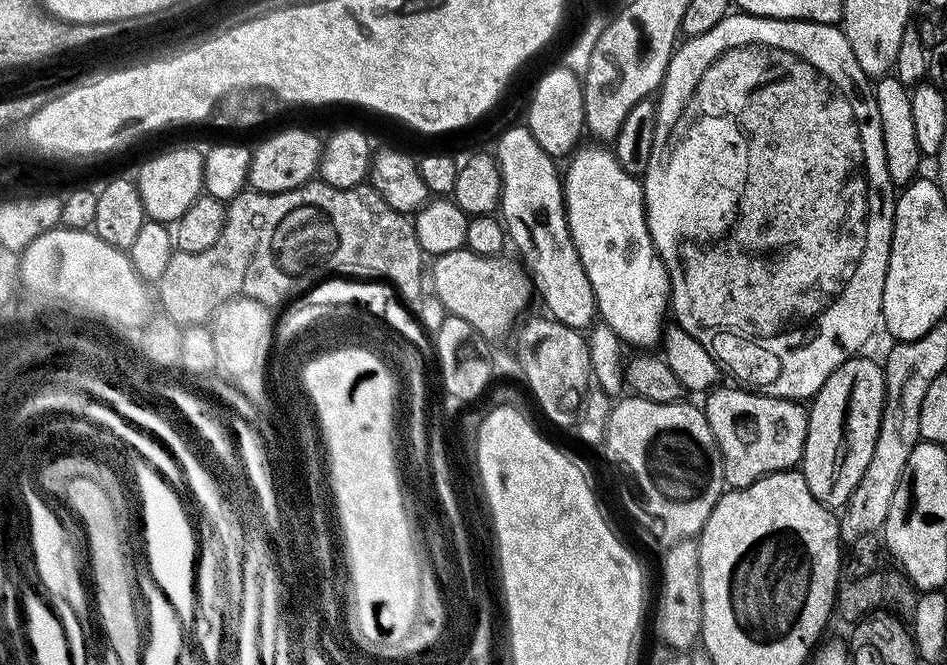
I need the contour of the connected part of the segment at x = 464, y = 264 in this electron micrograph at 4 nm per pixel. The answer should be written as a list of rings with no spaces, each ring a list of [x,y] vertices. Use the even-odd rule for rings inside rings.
[[[465,246],[450,254],[435,257],[430,264],[430,288],[441,300],[445,313],[466,318],[466,322],[470,322],[470,326],[474,326],[474,330],[478,330],[478,334],[482,334],[489,342],[500,340],[507,332],[509,335],[513,331],[516,312],[522,311],[527,306],[528,299],[533,299],[534,296],[532,281],[527,271],[519,263],[511,264],[504,259],[500,256],[479,256]]]

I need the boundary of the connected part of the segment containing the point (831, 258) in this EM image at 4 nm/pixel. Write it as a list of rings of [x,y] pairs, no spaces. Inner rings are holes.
[[[729,14],[729,16],[728,16],[728,17],[726,17],[726,18],[725,18],[725,20],[723,20],[723,21],[722,21],[722,22],[718,22],[718,26],[714,26],[714,30],[706,30],[706,34],[698,34],[698,35],[697,35],[697,36],[689,36],[689,37],[687,37],[687,39],[685,39],[685,40],[684,40],[684,41],[683,41],[683,43],[681,43],[681,44],[680,44],[680,45],[679,45],[679,47],[677,47],[677,49],[676,49],[676,51],[675,51],[675,52],[673,52],[673,53],[672,53],[672,57],[671,57],[671,58],[670,58],[670,62],[669,62],[669,63],[668,63],[668,69],[667,69],[667,70],[666,70],[666,74],[665,74],[665,75],[664,75],[664,83],[663,83],[663,84],[661,84],[661,85],[660,85],[660,87],[659,87],[659,89],[658,89],[658,97],[659,97],[659,96],[660,96],[660,100],[659,100],[659,99],[657,99],[657,100],[656,100],[656,101],[655,101],[655,106],[656,106],[656,129],[655,129],[655,130],[654,130],[654,146],[653,146],[653,147],[652,147],[652,149],[651,149],[651,150],[650,150],[650,166],[646,166],[646,170],[645,170],[645,171],[644,171],[644,175],[643,175],[643,177],[642,177],[642,183],[643,183],[643,185],[644,185],[644,209],[645,209],[645,210],[646,210],[646,214],[647,214],[647,215],[648,215],[648,228],[656,228],[656,216],[664,216],[664,212],[700,212],[700,192],[708,192],[708,188],[716,188],[716,180],[720,180],[720,188],[724,188],[724,184],[732,184],[732,188],[736,188],[736,184],[742,184],[742,188],[740,188],[740,194],[738,194],[738,198],[736,198],[736,202],[734,202],[734,210],[732,210],[732,214],[730,214],[730,220],[728,220],[728,224],[726,224],[726,226],[724,226],[724,228],[722,228],[722,230],[720,230],[720,232],[716,232],[716,234],[708,234],[708,236],[682,236],[682,238],[680,238],[680,240],[678,240],[678,244],[676,244],[676,270],[678,270],[678,274],[676,274],[676,277],[674,277],[674,278],[673,278],[673,279],[672,279],[672,280],[678,280],[678,282],[670,282],[670,286],[680,286],[680,288],[670,288],[670,294],[678,294],[678,292],[682,292],[682,294],[686,294],[686,298],[688,298],[688,305],[687,305],[687,306],[686,306],[686,310],[685,310],[685,311],[684,311],[684,313],[683,313],[683,315],[684,315],[684,316],[685,316],[685,317],[687,317],[687,319],[688,319],[688,318],[690,318],[690,319],[692,319],[692,320],[693,320],[693,322],[694,322],[694,323],[696,323],[696,324],[701,324],[701,326],[702,326],[702,327],[704,327],[704,328],[700,328],[700,329],[698,329],[698,330],[697,330],[697,329],[695,329],[695,332],[694,332],[694,335],[695,335],[695,338],[696,338],[696,340],[697,340],[697,341],[698,341],[698,342],[702,342],[702,346],[706,346],[706,350],[707,350],[707,351],[708,351],[708,352],[709,352],[709,353],[710,353],[710,355],[711,355],[711,356],[712,356],[712,357],[713,357],[713,358],[715,358],[715,359],[716,359],[716,362],[717,362],[717,364],[719,364],[719,365],[721,365],[721,366],[723,366],[723,367],[724,367],[724,368],[725,368],[725,369],[727,369],[727,371],[728,371],[728,368],[729,368],[729,370],[730,370],[730,371],[732,371],[732,372],[733,372],[733,374],[734,374],[734,375],[736,375],[736,376],[737,376],[737,378],[738,378],[738,379],[740,379],[740,380],[737,380],[737,381],[739,381],[739,383],[740,383],[740,384],[741,384],[741,385],[743,385],[743,387],[745,387],[745,388],[747,388],[747,389],[749,389],[749,390],[751,390],[751,391],[753,391],[753,392],[759,392],[759,393],[760,393],[760,395],[761,395],[761,396],[781,396],[781,397],[782,397],[782,399],[783,399],[783,400],[794,400],[794,401],[797,401],[797,402],[804,402],[804,401],[807,401],[807,400],[808,400],[808,399],[809,399],[809,398],[811,398],[811,397],[813,397],[813,396],[815,396],[815,394],[816,394],[816,392],[817,392],[817,390],[818,390],[818,389],[819,389],[819,388],[821,388],[821,386],[823,386],[823,385],[824,385],[824,383],[825,383],[825,382],[826,382],[826,378],[830,378],[830,374],[831,374],[831,373],[832,373],[832,372],[833,372],[833,371],[834,371],[834,370],[838,370],[838,366],[842,366],[842,362],[846,362],[846,361],[847,361],[847,360],[851,360],[851,359],[852,359],[852,357],[853,357],[853,356],[855,356],[855,355],[857,355],[857,353],[859,353],[859,352],[860,352],[860,351],[861,351],[861,349],[863,349],[863,348],[860,348],[860,347],[862,347],[862,346],[863,346],[863,344],[864,344],[864,343],[866,343],[866,342],[867,342],[867,340],[868,340],[868,339],[870,339],[870,338],[871,338],[871,336],[872,336],[872,335],[874,335],[874,334],[875,334],[875,332],[876,332],[876,328],[877,328],[877,332],[878,332],[878,329],[879,329],[879,328],[880,328],[880,327],[881,327],[881,324],[882,324],[882,317],[881,317],[881,314],[880,314],[880,311],[881,311],[881,310],[882,310],[882,290],[883,290],[883,289],[884,289],[884,279],[885,279],[885,278],[886,278],[886,270],[887,270],[887,269],[888,269],[888,263],[889,263],[889,262],[890,262],[890,242],[891,242],[891,241],[892,241],[892,223],[893,223],[893,222],[894,222],[894,214],[895,214],[895,213],[896,213],[896,198],[897,198],[897,195],[898,195],[898,192],[897,192],[897,189],[896,189],[896,188],[895,188],[895,187],[894,187],[894,185],[893,185],[893,182],[892,182],[892,179],[891,179],[891,178],[890,178],[890,174],[889,174],[889,173],[888,173],[888,171],[887,171],[887,170],[886,170],[886,154],[885,154],[885,153],[884,153],[884,143],[883,143],[883,142],[882,142],[882,122],[881,122],[881,121],[880,121],[880,119],[879,119],[879,118],[878,118],[878,102],[877,102],[877,101],[876,101],[876,94],[875,94],[875,91],[874,91],[874,84],[873,84],[873,81],[872,81],[872,80],[871,80],[871,79],[870,79],[870,78],[869,78],[869,77],[868,77],[868,75],[866,75],[866,73],[865,73],[865,72],[864,72],[864,71],[863,71],[863,70],[862,70],[862,66],[858,66],[858,58],[854,58],[854,50],[853,50],[853,49],[852,49],[852,47],[851,47],[851,46],[850,46],[850,42],[849,42],[849,41],[848,41],[848,39],[847,39],[847,38],[846,38],[846,37],[845,37],[845,36],[844,36],[844,34],[843,34],[843,31],[841,31],[841,29],[840,29],[840,28],[839,28],[839,27],[837,27],[837,25],[835,25],[835,24],[815,24],[815,23],[814,23],[814,22],[813,22],[813,21],[812,21],[812,20],[771,20],[771,19],[770,19],[770,18],[769,18],[769,17],[768,17],[768,16],[750,16],[750,15],[747,15],[747,14]],[[752,38],[754,38],[754,52],[766,52],[766,60],[768,60],[768,62],[766,62],[766,68],[764,68],[764,72],[744,72],[744,68],[742,68],[742,66],[744,66],[744,64],[740,64],[740,72],[702,72],[702,70],[704,70],[704,68],[706,68],[706,64],[708,64],[708,62],[710,62],[710,60],[712,60],[712,58],[714,58],[714,56],[716,56],[716,54],[718,54],[718,52],[720,52],[720,50],[722,50],[722,48],[726,48],[726,46],[734,46],[734,44],[740,44],[740,62],[746,62],[746,60],[742,60],[742,42],[746,42],[746,54],[752,54]],[[736,210],[740,210],[740,212],[742,212],[742,230],[736,230]],[[839,292],[840,292],[840,297],[838,297],[838,298],[837,298],[837,300],[836,300],[836,301],[834,301],[834,302],[833,302],[833,304],[832,304],[832,305],[830,305],[830,306],[829,306],[829,308],[828,308],[828,309],[826,309],[826,310],[825,310],[825,312],[824,312],[824,313],[822,313],[822,314],[821,314],[821,316],[820,316],[820,317],[818,317],[818,318],[817,318],[817,320],[816,320],[816,321],[814,321],[814,322],[813,322],[813,324],[812,324],[812,325],[810,325],[810,326],[809,326],[809,328],[804,328],[804,329],[802,329],[802,330],[801,330],[801,332],[784,332],[784,331],[786,331],[786,330],[787,330],[787,328],[792,328],[792,327],[794,327],[794,326],[795,326],[795,324],[804,324],[804,323],[806,323],[806,322],[807,322],[807,320],[812,320],[812,319],[814,319],[814,318],[815,318],[815,316],[816,316],[816,315],[818,315],[818,314],[819,314],[819,312],[820,312],[820,311],[822,311],[822,310],[823,310],[823,308],[824,308],[824,307],[826,307],[826,306],[827,306],[827,304],[828,304],[828,303],[830,303],[830,302],[831,302],[831,300],[832,300],[832,299],[834,299],[834,298],[835,298],[835,296],[836,296],[836,295],[838,295],[838,294],[839,294]],[[720,328],[729,328],[729,330],[730,330],[730,331],[732,331],[732,332],[741,332],[741,334],[742,334],[742,335],[744,335],[744,336],[772,336],[772,337],[770,337],[770,338],[769,338],[769,340],[743,340],[743,338],[742,338],[742,337],[740,337],[740,336],[735,336],[735,334],[734,334],[734,333],[732,333],[732,332],[723,332],[723,330],[722,330],[722,329],[720,329]]]

